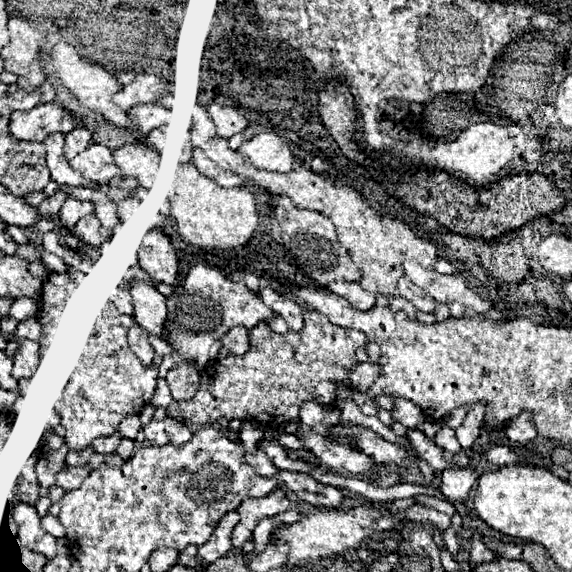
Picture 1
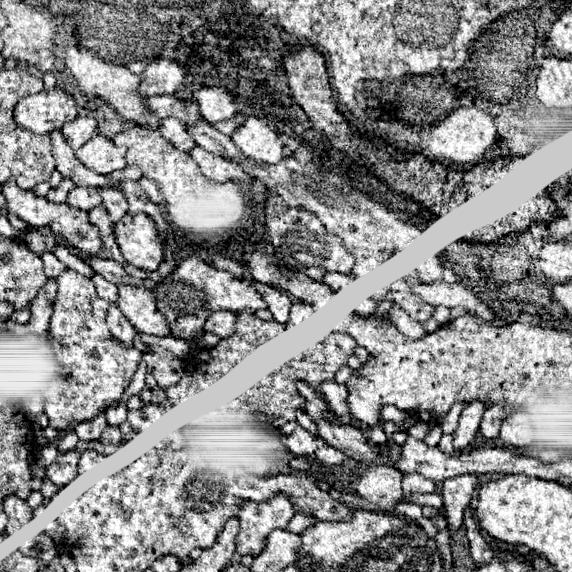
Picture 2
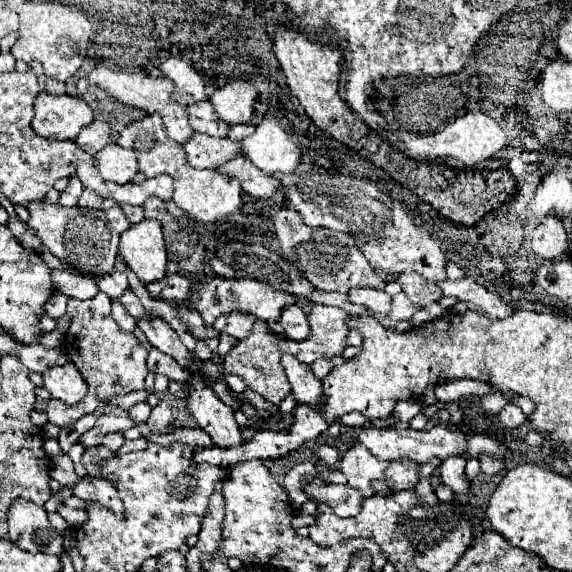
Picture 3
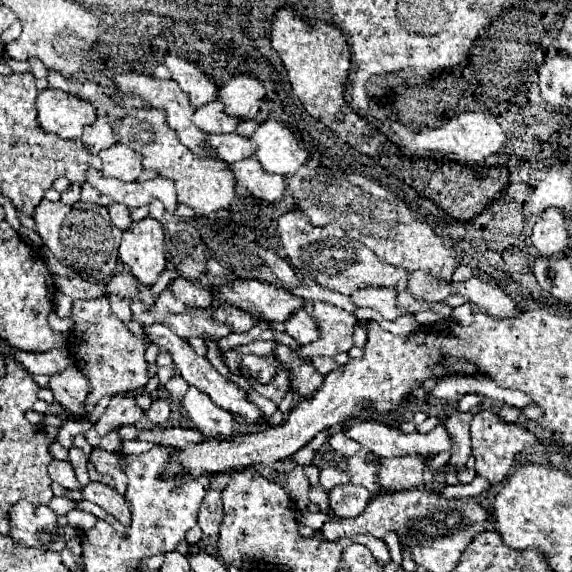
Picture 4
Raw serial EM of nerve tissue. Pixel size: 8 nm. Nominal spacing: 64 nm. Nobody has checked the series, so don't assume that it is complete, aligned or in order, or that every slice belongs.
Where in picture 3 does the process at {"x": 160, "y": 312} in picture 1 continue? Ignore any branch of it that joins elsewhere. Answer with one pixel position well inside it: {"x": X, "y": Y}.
{"x": 159, "y": 334}

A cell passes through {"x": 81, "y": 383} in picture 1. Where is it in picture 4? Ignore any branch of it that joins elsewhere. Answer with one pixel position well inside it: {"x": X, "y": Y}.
{"x": 103, "y": 348}

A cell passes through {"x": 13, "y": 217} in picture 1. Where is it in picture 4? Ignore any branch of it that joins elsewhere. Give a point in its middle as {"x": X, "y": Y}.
{"x": 83, "y": 237}

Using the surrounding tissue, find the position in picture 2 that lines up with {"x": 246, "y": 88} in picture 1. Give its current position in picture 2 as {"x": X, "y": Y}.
{"x": 227, "y": 75}

